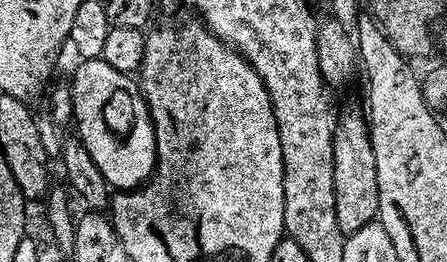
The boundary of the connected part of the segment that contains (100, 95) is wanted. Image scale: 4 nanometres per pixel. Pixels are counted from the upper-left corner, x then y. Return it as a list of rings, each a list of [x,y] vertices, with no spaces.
[[[103,57],[88,58],[77,63],[74,79],[68,82],[72,104],[74,105],[73,125],[78,125],[76,137],[88,150],[97,168],[103,173],[104,180],[110,188],[121,192],[137,190],[154,173],[154,164],[158,160],[154,125],[150,119],[150,109],[142,94],[139,83],[129,73],[117,71],[105,62]]]

